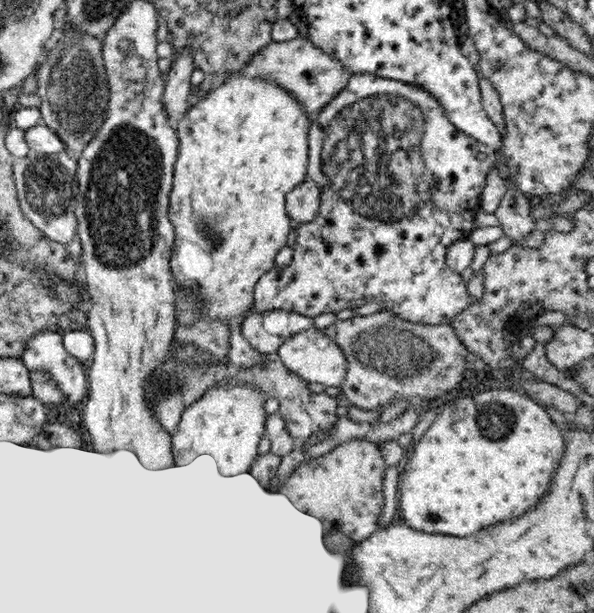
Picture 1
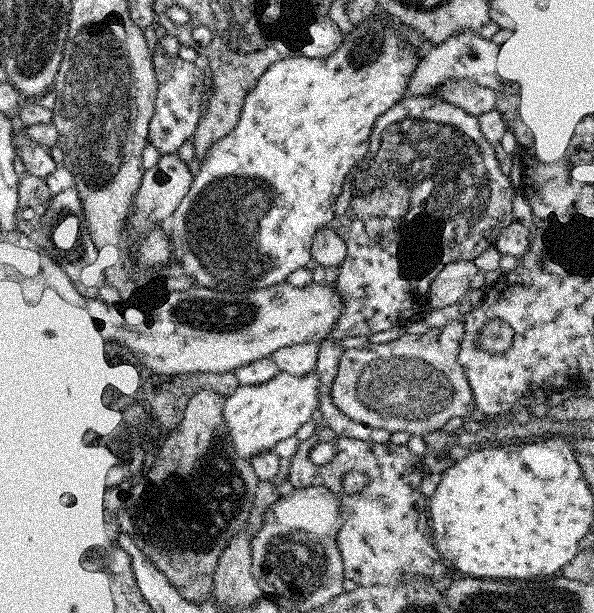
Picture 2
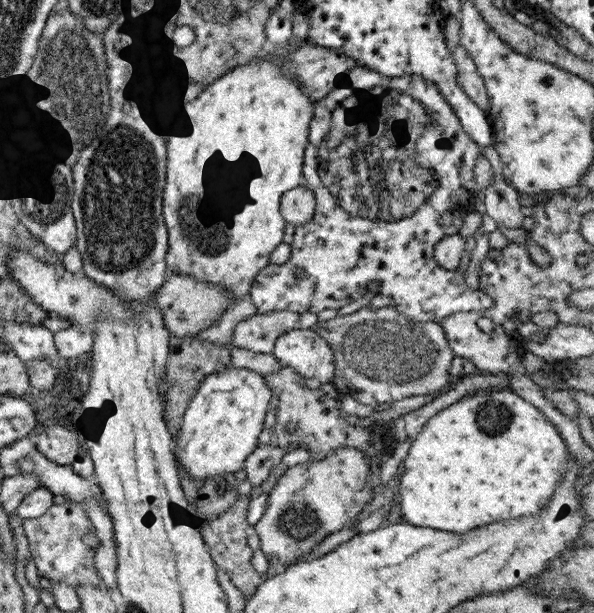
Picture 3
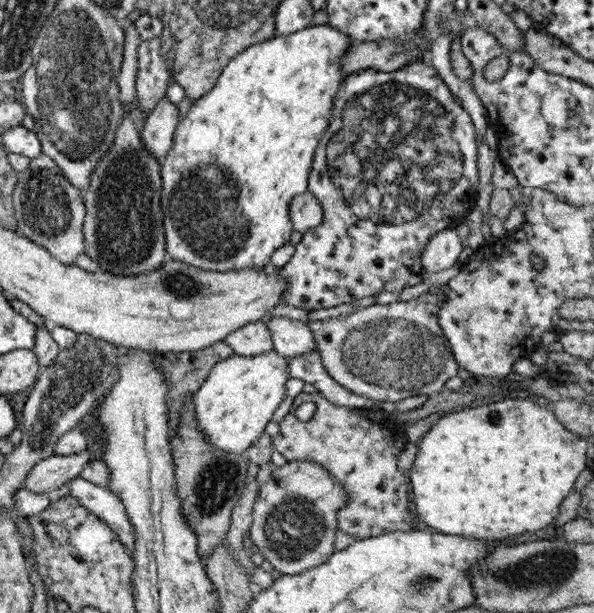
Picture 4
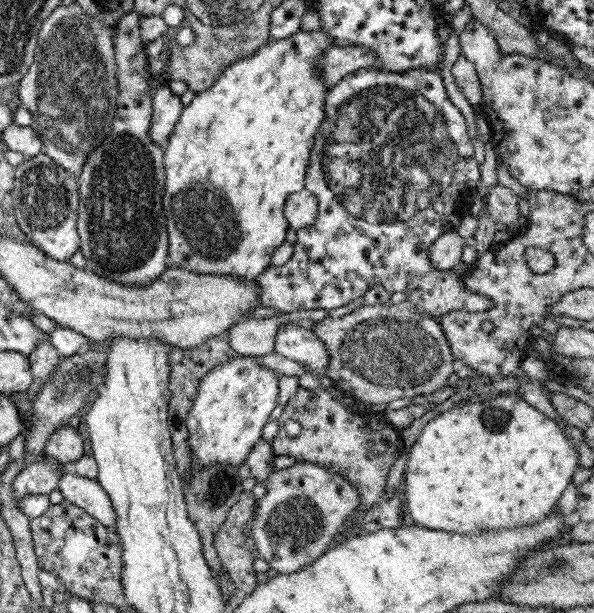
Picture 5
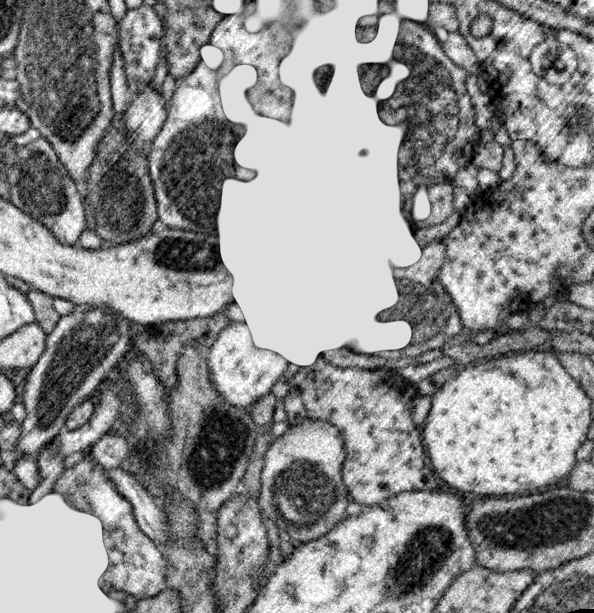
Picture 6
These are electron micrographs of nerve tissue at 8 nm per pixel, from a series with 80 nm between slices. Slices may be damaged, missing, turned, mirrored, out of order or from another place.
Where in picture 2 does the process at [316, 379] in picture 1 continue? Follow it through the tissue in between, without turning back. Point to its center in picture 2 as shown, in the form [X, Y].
[301, 359]

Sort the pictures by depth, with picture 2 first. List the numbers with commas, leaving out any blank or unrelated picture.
2, 6, 4, 5, 3, 1

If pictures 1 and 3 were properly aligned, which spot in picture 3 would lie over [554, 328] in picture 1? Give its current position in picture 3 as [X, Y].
[548, 324]

